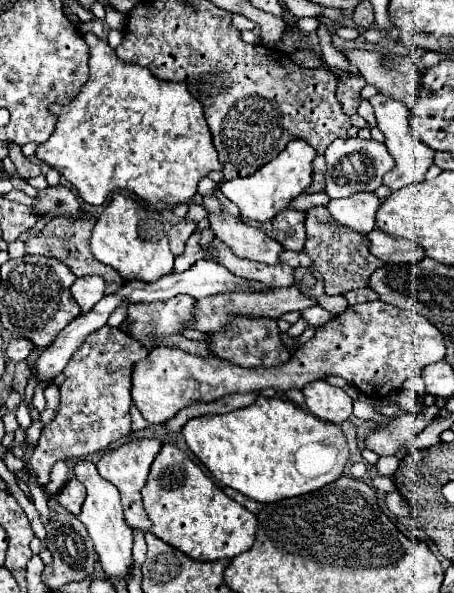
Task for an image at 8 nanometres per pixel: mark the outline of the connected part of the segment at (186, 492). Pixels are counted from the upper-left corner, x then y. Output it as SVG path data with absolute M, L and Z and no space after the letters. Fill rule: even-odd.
M165 443L161 447L161 451L157 453L157 457L155 457L155 461L151 465L149 479L147 479L145 487L143 487L143 503L145 503L147 517L153 523L151 533L155 533L159 539L167 541L169 545L177 547L179 551L183 551L191 559L197 559L197 561L233 559L233 557L241 555L243 551L247 551L253 545L253 541L255 541L255 533L257 533L257 519L255 519L255 515L251 511L247 511L245 507L241 507L237 501L233 501L231 497L227 497L223 493L223 489L217 487L201 471L201 467L195 465L187 457L187 453L183 453L181 449L177 449L171 443Z

